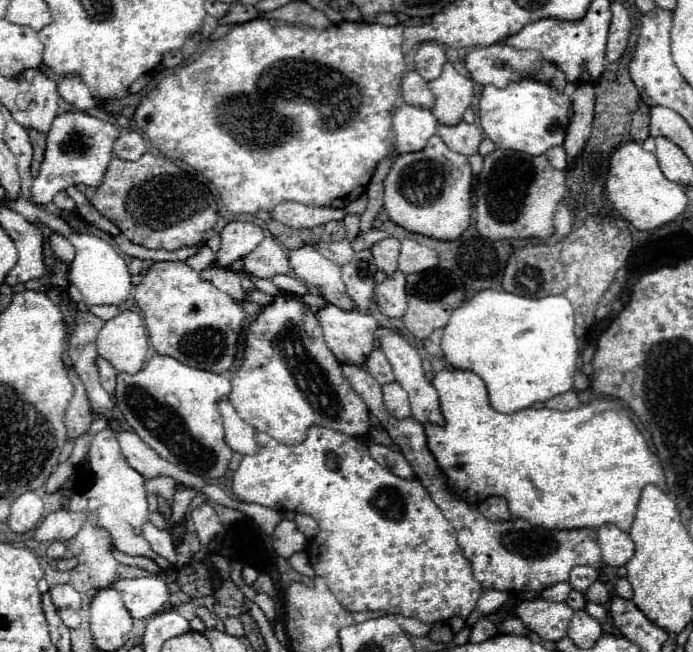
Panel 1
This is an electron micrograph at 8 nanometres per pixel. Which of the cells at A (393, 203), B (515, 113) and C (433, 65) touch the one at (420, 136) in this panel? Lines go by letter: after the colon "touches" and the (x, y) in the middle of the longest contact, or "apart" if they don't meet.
A: touches (418, 150)
B: apart
C: apart

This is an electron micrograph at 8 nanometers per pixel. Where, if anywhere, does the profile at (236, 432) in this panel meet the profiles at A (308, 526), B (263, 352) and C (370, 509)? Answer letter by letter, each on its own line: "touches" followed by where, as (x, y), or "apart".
A: apart
B: touches (239, 415)
C: touches (256, 445)

